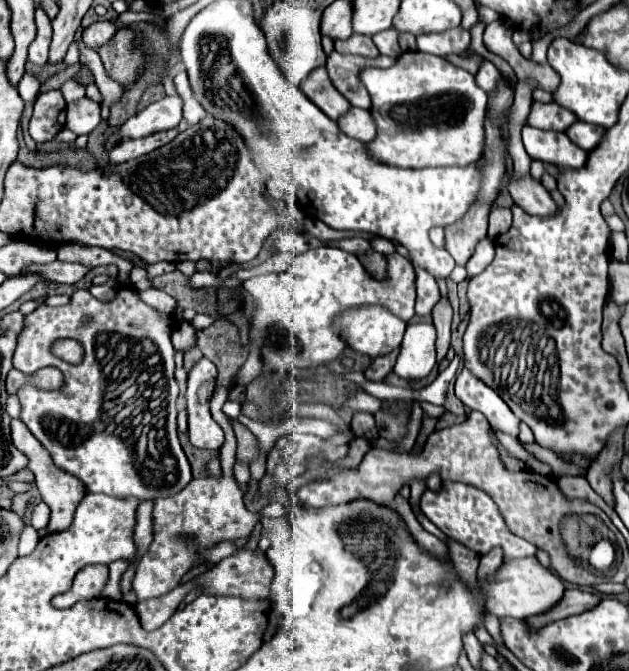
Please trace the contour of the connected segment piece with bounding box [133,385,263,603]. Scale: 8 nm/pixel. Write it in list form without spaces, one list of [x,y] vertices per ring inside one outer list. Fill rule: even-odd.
[[[221,385],[215,389],[215,393],[211,397],[211,415],[221,425],[225,433],[225,442],[220,450],[223,477],[221,477],[221,481],[209,479],[209,477],[193,479],[175,497],[155,501],[155,509],[153,509],[155,539],[153,539],[149,551],[139,561],[135,577],[133,577],[133,591],[137,595],[137,603],[173,591],[181,583],[183,575],[191,569],[193,561],[195,563],[199,561],[197,557],[201,557],[201,553],[199,553],[201,547],[211,547],[217,541],[223,541],[229,537],[231,539],[249,537],[253,533],[257,521],[263,521],[261,513],[247,511],[247,507],[243,503],[243,491],[239,489],[239,485],[233,477],[237,440],[227,415],[221,411],[223,403],[227,401],[229,391],[231,391],[229,387]],[[181,535],[191,535],[195,539],[195,543],[189,545],[189,549],[187,549],[187,545],[180,538]]]

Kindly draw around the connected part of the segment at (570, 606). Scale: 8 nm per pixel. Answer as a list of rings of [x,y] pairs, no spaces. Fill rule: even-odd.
[[[567,589],[565,597],[561,599],[561,603],[557,605],[557,609],[551,609],[543,615],[535,615],[527,621],[531,621],[533,627],[541,627],[541,625],[547,625],[551,621],[557,621],[557,619],[565,619],[569,615],[577,615],[577,613],[585,613],[593,607],[597,607],[601,603],[601,597],[593,591],[581,591],[581,589]]]

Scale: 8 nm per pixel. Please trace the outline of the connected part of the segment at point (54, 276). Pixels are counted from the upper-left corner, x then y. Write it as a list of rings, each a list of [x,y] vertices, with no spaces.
[[[53,261],[49,265],[29,265],[23,271],[29,269],[39,269],[47,281],[57,281],[57,283],[77,283],[89,269],[79,265],[79,263],[63,263],[63,261]]]

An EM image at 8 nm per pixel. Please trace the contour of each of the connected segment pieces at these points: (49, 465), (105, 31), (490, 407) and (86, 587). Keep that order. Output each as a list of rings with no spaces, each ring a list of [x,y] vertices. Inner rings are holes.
[[[13,421],[11,423],[11,437],[13,437],[13,445],[27,455],[29,459],[29,469],[33,471],[35,475],[35,483],[37,483],[37,489],[41,493],[41,499],[49,505],[51,509],[51,521],[49,521],[49,531],[65,531],[71,521],[73,521],[73,513],[79,505],[79,501],[83,499],[85,491],[83,491],[83,485],[81,481],[77,481],[77,477],[65,473],[63,469],[55,467],[53,461],[51,461],[51,455],[45,451],[45,447],[41,447],[41,443],[33,437],[33,433],[29,431],[29,427],[25,423],[19,423],[19,421]]]
[[[97,21],[93,25],[89,25],[87,29],[83,29],[83,43],[89,47],[89,49],[99,49],[101,45],[109,43],[109,39],[115,35],[117,31],[117,25],[111,23],[111,21]]]
[[[463,369],[457,375],[455,395],[465,407],[481,411],[493,429],[501,429],[509,435],[519,433],[519,419],[513,415],[507,403],[497,395],[497,391],[493,391],[479,377],[469,373],[469,369]]]
[[[88,565],[81,569],[73,581],[73,587],[67,593],[53,597],[51,605],[57,609],[67,609],[79,599],[93,599],[99,597],[109,581],[109,567],[107,565]]]

